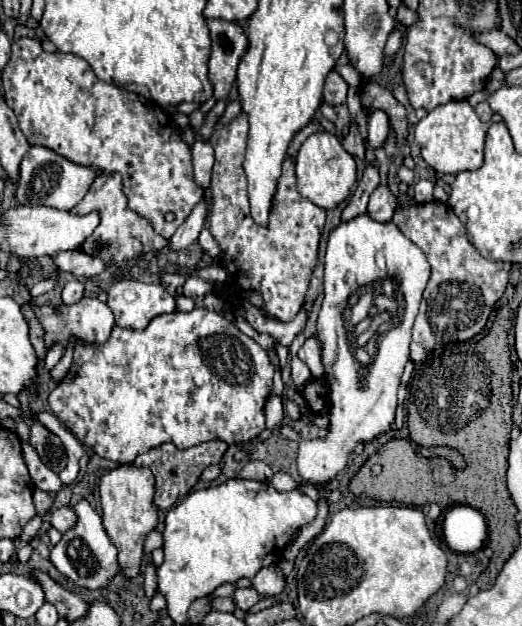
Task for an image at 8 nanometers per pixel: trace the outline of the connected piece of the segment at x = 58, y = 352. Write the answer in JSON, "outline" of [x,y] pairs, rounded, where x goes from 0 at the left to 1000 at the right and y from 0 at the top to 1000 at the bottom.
{"outline":[[[107,548],[86,567],[84,588],[88,588],[88,591],[98,591],[115,577],[123,564],[125,556],[115,548]]]}

